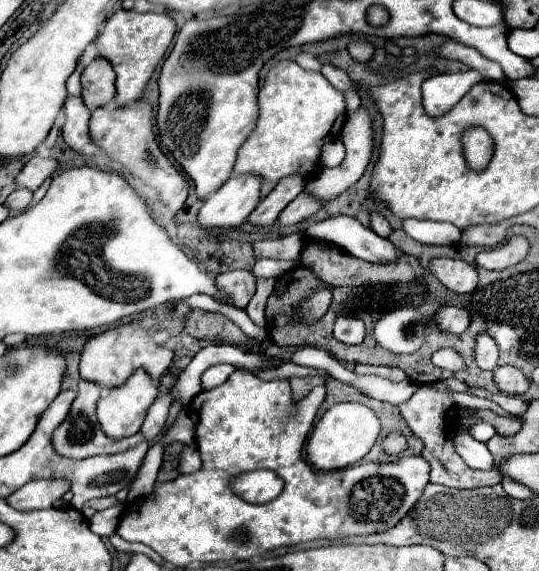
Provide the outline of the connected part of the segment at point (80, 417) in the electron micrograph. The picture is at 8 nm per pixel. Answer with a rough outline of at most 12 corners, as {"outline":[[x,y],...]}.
{"outline":[[80,379],[66,421],[52,435],[58,455],[114,455],[144,441],[102,433],[96,403],[102,389]]}

